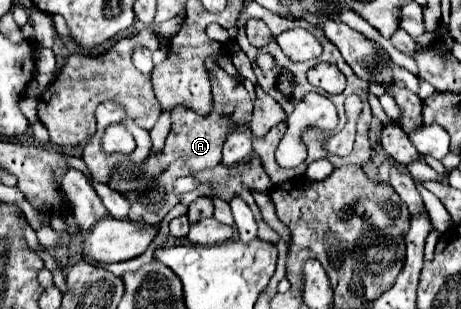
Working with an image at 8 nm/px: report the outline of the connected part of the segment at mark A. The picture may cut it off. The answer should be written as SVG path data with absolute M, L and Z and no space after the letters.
M207 58L205 62L211 78L213 110L207 116L195 114L191 108L175 106L171 110L171 130L165 140L165 148L149 156L141 166L121 164L119 172L115 172L115 180L109 184L113 190L123 192L131 200L129 220L139 224L157 226L169 214L169 210L179 202L177 196L171 194L171 184L177 176L189 176L191 172L203 168L215 168L221 162L221 150L233 128L251 122L253 100L243 84L233 80L224 70Z

